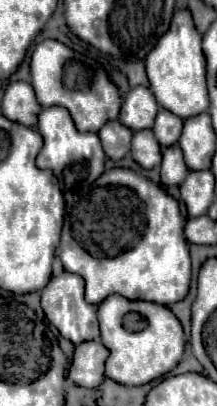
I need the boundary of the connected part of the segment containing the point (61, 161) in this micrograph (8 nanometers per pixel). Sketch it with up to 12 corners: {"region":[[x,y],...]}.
{"region":[[63,106],[43,108],[45,144],[37,166],[63,170],[87,162],[87,182],[103,174],[105,152],[95,132],[79,132]]}

